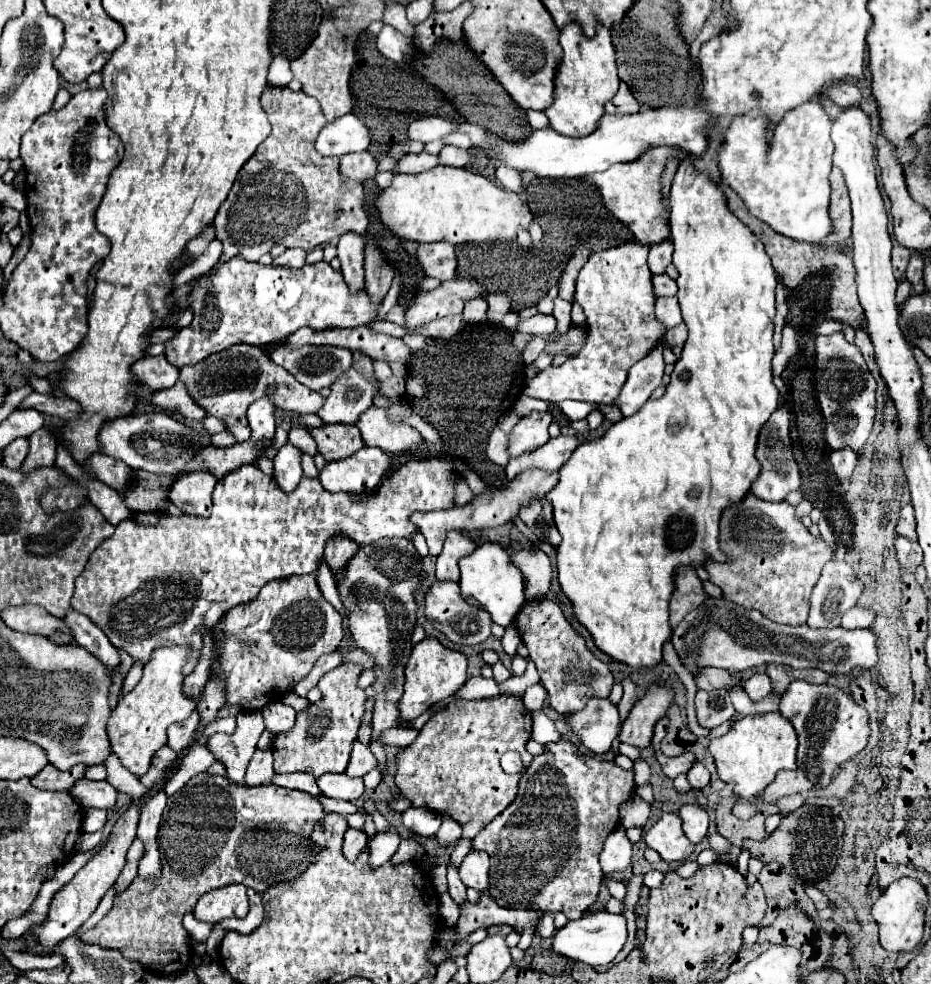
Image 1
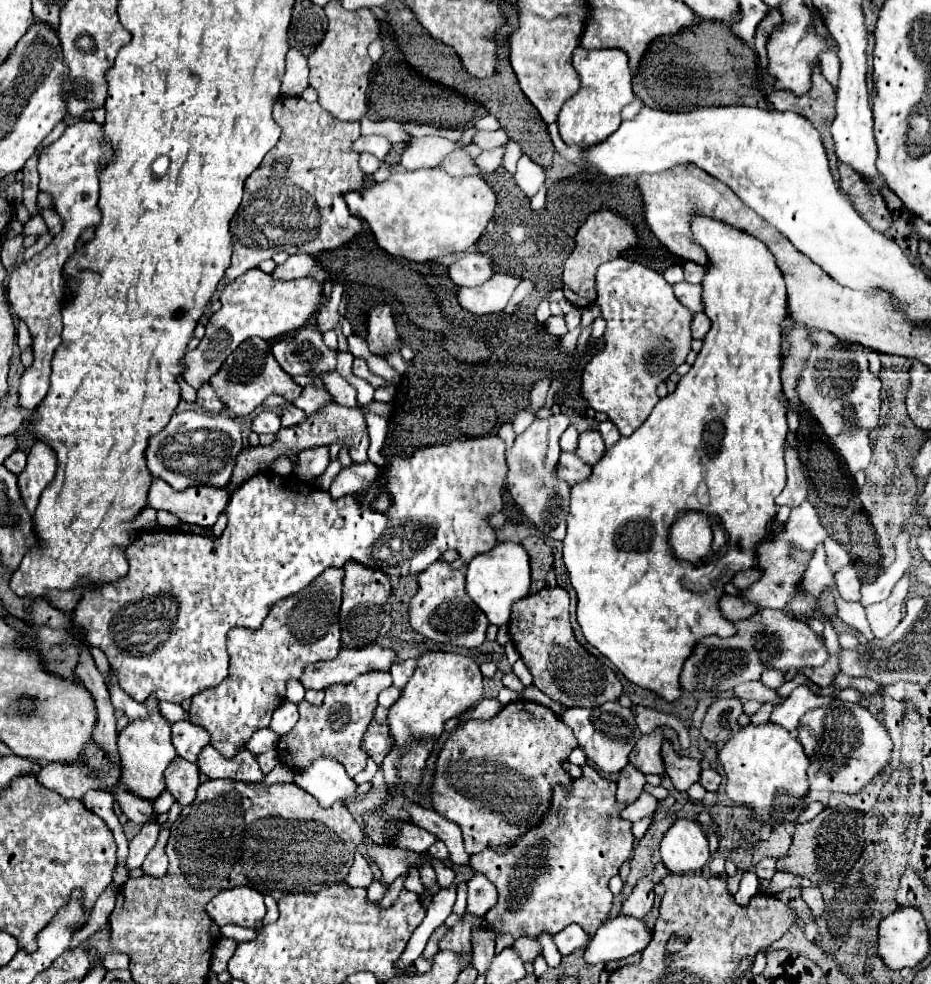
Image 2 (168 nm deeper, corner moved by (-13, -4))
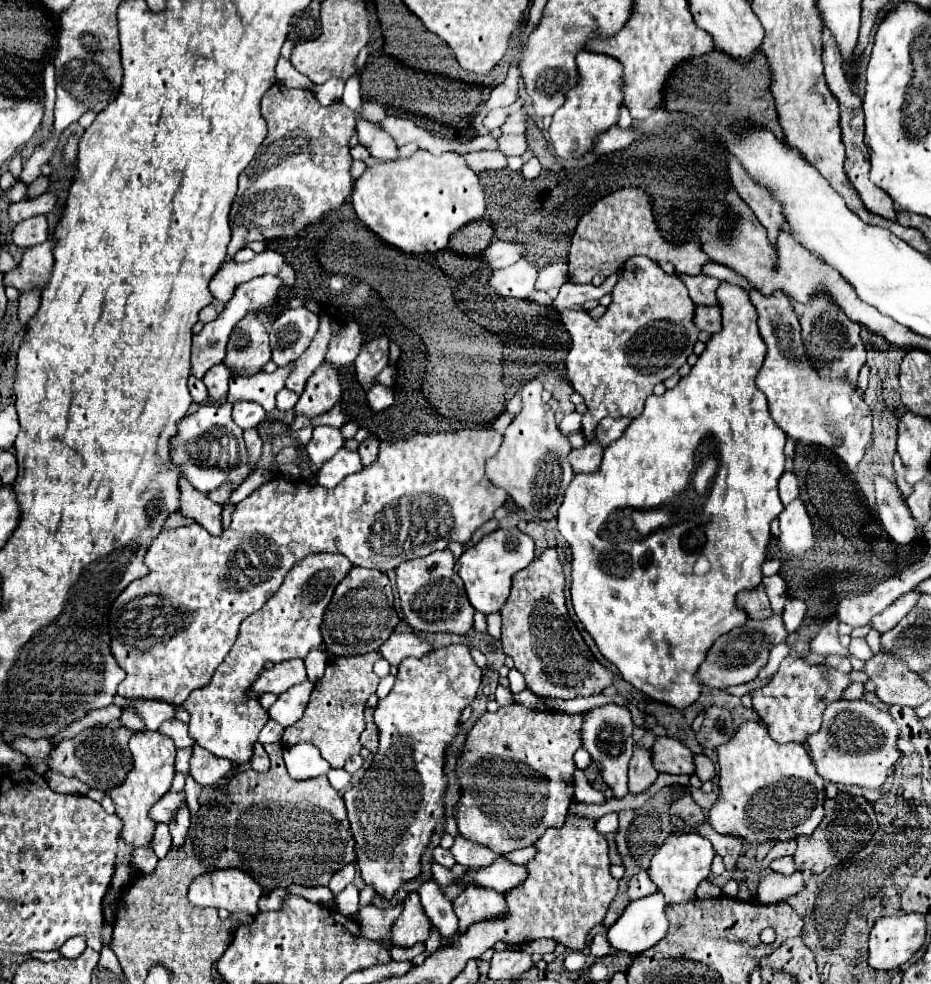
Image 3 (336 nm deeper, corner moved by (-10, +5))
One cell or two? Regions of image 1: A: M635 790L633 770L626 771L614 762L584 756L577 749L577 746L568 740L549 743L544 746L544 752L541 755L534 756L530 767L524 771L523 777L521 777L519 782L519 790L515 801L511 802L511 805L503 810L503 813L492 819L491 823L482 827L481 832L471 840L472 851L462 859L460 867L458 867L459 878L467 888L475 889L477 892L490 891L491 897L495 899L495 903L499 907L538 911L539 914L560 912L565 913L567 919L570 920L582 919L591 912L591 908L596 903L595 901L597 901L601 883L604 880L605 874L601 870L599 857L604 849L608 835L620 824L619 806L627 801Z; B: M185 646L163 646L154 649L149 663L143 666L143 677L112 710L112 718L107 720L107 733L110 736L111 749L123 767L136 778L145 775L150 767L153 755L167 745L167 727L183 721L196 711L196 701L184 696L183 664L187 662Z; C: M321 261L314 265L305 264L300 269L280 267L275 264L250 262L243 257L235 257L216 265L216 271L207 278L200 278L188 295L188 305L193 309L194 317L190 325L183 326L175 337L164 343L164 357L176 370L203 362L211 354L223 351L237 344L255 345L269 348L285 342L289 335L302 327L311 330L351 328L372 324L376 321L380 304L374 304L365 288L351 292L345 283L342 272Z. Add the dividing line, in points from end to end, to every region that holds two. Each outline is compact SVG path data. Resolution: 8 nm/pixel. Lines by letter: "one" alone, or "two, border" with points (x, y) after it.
A: two, border (472, 851), (483, 850), (488, 854), (488, 889)
B: one
C: one

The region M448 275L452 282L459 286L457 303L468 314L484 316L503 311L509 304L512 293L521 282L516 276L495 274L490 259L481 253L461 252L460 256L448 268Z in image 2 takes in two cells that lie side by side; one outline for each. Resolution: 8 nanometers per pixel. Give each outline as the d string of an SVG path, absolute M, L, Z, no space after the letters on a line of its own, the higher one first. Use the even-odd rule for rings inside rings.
M461 252L447 271L452 282L459 288L477 287L495 275L490 259L481 253Z
M495 274L477 287L458 288L457 303L468 314L496 314L509 304L520 282L516 276Z

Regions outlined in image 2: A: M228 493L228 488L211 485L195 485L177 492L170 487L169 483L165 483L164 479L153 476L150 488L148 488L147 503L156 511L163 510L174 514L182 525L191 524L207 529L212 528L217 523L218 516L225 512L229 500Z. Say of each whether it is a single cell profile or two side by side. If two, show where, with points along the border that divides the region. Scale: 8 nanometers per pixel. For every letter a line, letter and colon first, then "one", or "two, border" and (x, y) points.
A: one

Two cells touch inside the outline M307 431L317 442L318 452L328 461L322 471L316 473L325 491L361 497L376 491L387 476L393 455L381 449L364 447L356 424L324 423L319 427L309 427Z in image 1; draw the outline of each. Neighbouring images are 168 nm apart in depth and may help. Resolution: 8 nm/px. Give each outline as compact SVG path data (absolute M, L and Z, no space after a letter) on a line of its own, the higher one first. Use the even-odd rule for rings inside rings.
M324 423L307 431L317 442L318 452L326 461L338 461L354 455L364 446L356 424Z
M362 447L354 455L329 461L316 473L325 491L361 497L372 494L387 476L393 455L381 449Z

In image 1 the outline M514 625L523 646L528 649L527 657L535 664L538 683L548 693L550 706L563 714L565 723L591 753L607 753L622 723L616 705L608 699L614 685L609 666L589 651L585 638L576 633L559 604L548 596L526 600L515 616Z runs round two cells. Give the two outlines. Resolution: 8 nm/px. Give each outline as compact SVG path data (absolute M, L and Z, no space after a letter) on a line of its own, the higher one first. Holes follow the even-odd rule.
M548 596L526 600L514 625L526 649L527 657L535 664L539 681L548 693L550 706L561 714L581 711L593 697L609 698L614 677L609 666L589 651L585 638L580 636L561 612L559 604Z
M599 697L588 700L581 711L563 714L563 717L579 741L595 755L611 749L622 723L616 705L608 698Z

